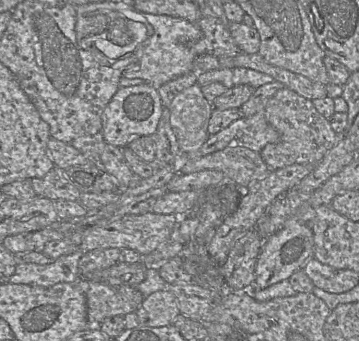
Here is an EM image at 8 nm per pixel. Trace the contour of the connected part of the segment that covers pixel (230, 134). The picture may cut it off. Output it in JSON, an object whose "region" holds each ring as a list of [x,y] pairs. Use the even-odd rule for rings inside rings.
{"region":[[[264,113],[241,117],[227,128],[209,136],[196,151],[184,153],[189,159],[198,159],[226,147],[246,147],[255,152],[280,140],[278,131],[266,120]]]}

